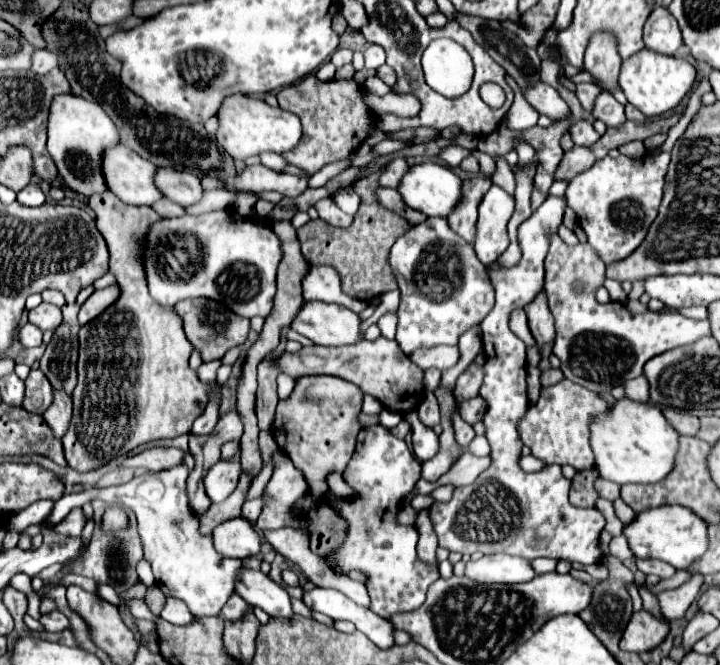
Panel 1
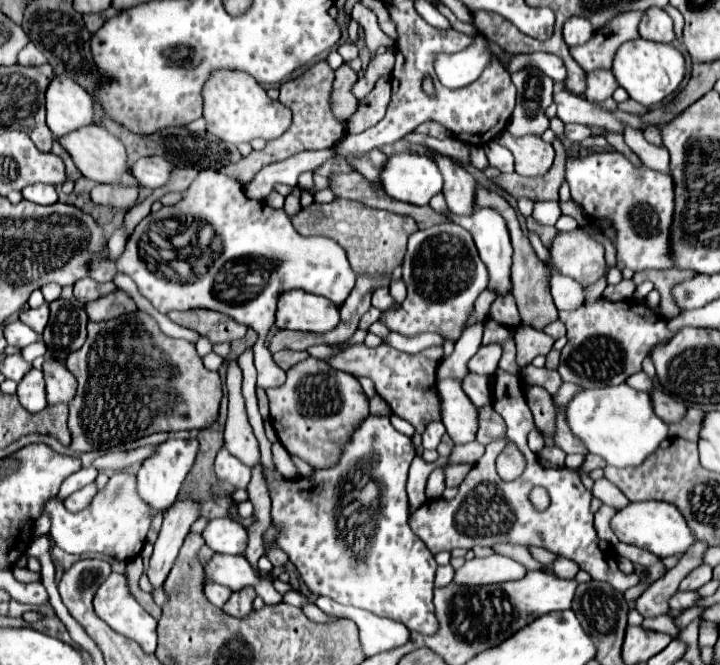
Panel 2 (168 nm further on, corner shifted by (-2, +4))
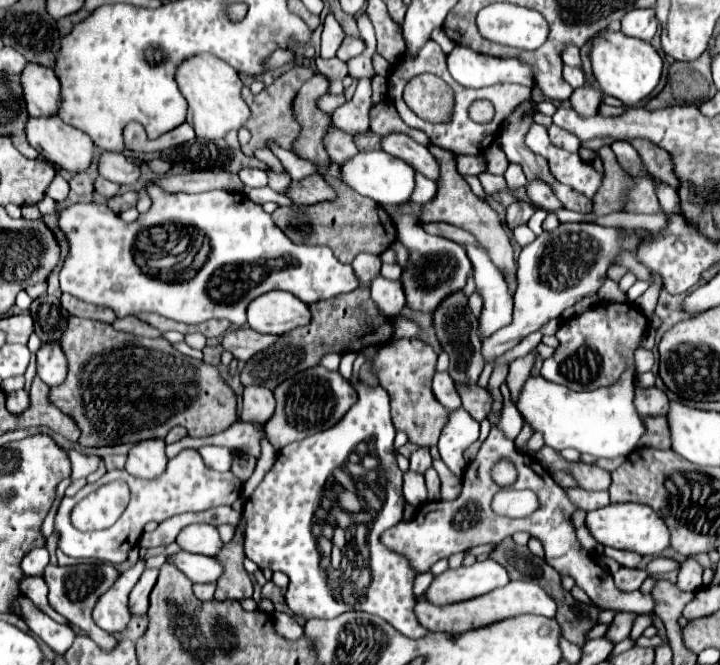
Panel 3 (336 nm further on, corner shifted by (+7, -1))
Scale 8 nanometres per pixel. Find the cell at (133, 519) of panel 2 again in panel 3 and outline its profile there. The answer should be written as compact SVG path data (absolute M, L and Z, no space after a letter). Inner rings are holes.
M197 450L179 452L175 458L169 460L165 474L157 480L139 480L139 478L133 478L131 474L127 474L127 470L111 470L103 478L99 478L95 484L87 484L83 490L79 490L75 498L65 496L61 500L61 506L55 514L55 530L59 532L59 550L63 550L67 556L73 556L73 558L95 558L95 560L103 560L103 562L111 562L111 564L121 564L127 560L129 550L133 546L137 546L137 540L147 522L151 522L151 520L163 522L175 514L203 512L207 508L221 506L221 504L231 506L235 502L235 498L241 496L241 488L243 488L243 484L231 472L221 474L221 472L209 470L203 464L203 458L199 456ZM113 480L123 480L131 488L131 502L129 502L127 510L121 514L121 518L115 522L115 526L111 526L107 530L95 530L95 532L81 532L75 526L71 526L73 506L79 500L83 500L87 494L95 492L99 486L113 482Z

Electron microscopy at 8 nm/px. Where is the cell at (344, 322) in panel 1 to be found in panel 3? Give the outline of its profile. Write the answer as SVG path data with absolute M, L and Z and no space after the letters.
M273 290L255 298L247 308L247 324L261 334L287 334L311 322L309 306L289 292Z

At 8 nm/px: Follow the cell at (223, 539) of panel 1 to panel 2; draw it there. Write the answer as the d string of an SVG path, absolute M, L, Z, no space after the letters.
M218 517L218 519L212 519L204 531L202 531L202 537L204 537L204 543L216 551L216 553L230 553L230 555L240 555L244 553L246 549L246 529L228 519L228 517Z

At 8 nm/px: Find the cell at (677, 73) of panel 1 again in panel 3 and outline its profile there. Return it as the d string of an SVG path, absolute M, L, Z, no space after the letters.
M607 32L595 38L591 64L601 92L619 98L625 106L637 106L645 100L657 88L663 74L663 58L659 52L651 44L625 36L623 32Z

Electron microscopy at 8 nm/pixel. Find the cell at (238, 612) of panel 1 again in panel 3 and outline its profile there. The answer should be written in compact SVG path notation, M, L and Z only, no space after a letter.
M195 584L193 592L199 600L203 602L211 602L213 600L213 592L215 592L215 584Z

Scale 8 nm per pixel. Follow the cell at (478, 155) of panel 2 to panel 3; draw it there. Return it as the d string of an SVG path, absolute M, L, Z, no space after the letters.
M483 172L477 178L479 178L479 182L481 182L481 186L487 194L495 194L499 188L505 188L505 178L503 176L493 176L489 172Z

